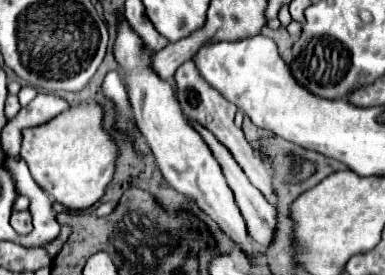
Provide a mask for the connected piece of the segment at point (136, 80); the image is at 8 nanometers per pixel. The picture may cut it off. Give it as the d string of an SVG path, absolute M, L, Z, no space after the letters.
M126 19L118 21L118 35L114 43L114 59L118 67L124 71L128 99L134 115L136 129L144 135L148 147L152 149L156 157L156 165L160 167L162 175L166 177L168 185L176 191L192 197L202 211L206 211L220 229L232 237L234 243L238 243L244 251L252 251L252 243L246 233L246 223L242 219L242 213L234 201L232 189L228 187L222 169L218 161L214 159L210 147L204 143L200 133L192 127L192 123L184 117L174 89L168 81L160 79L156 71L152 69L152 51L146 49L142 39L130 29Z

